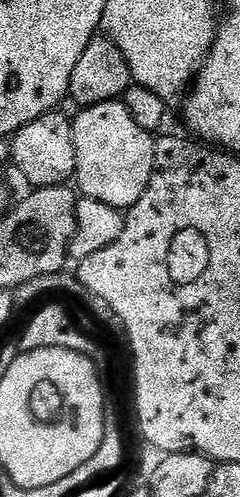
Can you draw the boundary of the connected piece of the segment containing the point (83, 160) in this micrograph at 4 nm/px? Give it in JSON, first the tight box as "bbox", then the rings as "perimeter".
{"bbox":[72,100,154,212],"perimeter":[[[121,100],[87,106],[76,112],[77,118],[72,119],[77,161],[76,189],[91,200],[103,200],[103,204],[111,204],[111,208],[122,212],[128,211],[129,207],[137,203],[139,196],[143,196],[153,175],[154,135],[148,130],[139,128],[139,124],[131,120],[131,112],[127,112],[125,103]]]}

